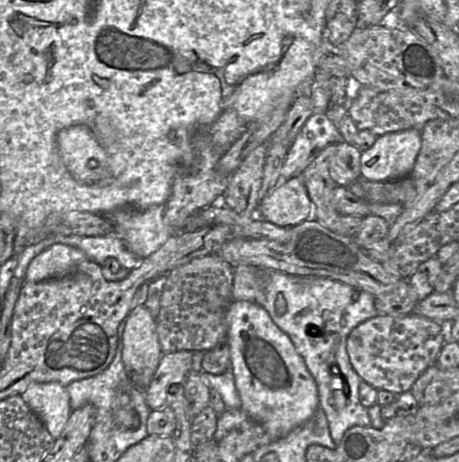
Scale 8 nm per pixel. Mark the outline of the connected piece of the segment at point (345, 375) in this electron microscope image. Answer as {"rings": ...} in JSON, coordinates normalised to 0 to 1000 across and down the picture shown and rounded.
{"rings":[[[595,584],[584,589],[571,665],[632,729],[682,814],[695,877],[715,909],[728,959],[736,963],[749,937],[769,922],[806,924],[800,883],[782,866],[789,820],[763,786],[754,742],[771,710],[824,682],[817,643],[715,600],[647,597]]]}

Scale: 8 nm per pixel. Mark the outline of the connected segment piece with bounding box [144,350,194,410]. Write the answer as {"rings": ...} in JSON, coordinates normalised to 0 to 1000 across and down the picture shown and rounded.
{"rings":[[[394,758],[353,766],[327,831],[314,844],[318,874],[331,887],[364,881],[364,853],[383,851],[418,803],[423,762]]]}

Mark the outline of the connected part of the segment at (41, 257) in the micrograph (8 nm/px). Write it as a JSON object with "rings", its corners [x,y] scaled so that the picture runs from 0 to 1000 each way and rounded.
{"rings":[[[120,526],[85,548],[63,571],[52,610],[131,604],[157,593],[190,554],[174,539]]]}

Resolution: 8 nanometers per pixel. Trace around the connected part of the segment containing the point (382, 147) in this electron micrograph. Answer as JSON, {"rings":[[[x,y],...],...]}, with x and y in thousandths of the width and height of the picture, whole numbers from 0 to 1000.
{"rings":[[[895,277],[847,286],[821,297],[784,342],[786,385],[802,392],[841,394],[891,379],[917,318],[917,284]]]}

